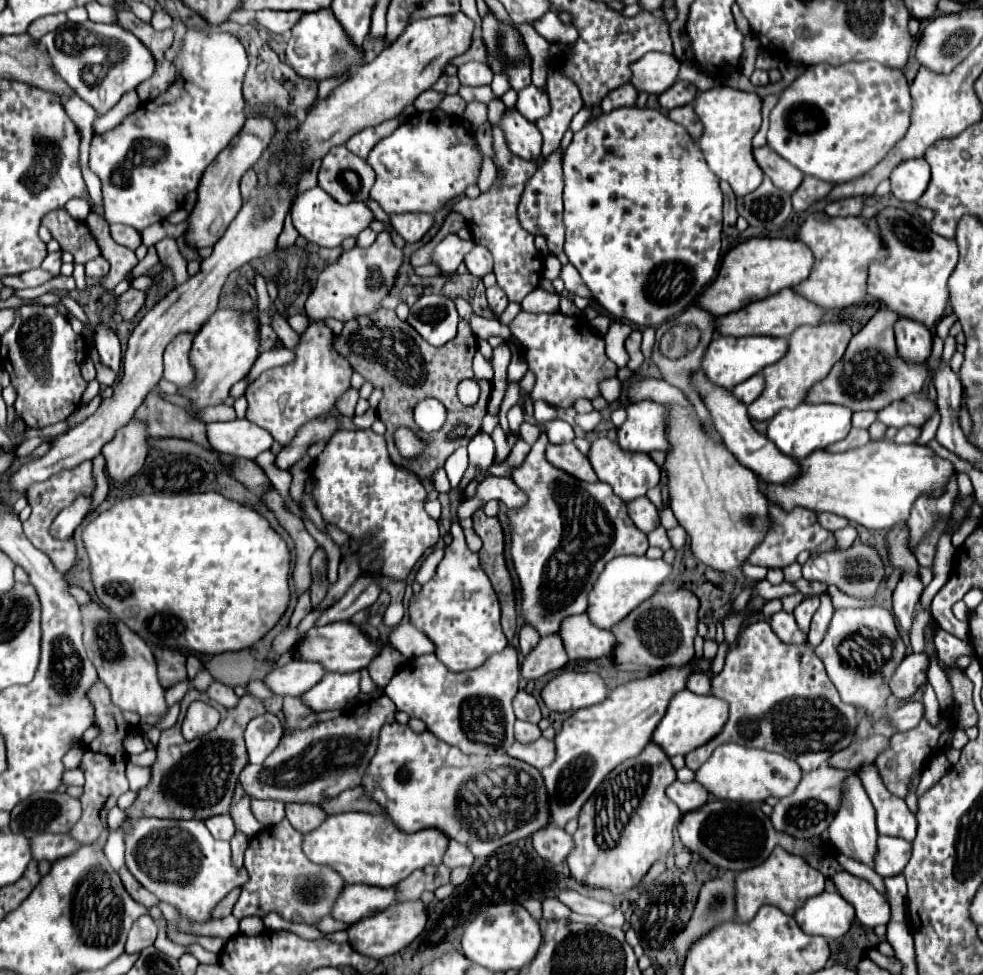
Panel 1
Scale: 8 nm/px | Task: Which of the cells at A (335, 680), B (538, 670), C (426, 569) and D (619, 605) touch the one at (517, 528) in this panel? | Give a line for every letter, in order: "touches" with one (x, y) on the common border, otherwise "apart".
A: apart
B: touches (549, 634)
C: apart
D: touches (601, 572)

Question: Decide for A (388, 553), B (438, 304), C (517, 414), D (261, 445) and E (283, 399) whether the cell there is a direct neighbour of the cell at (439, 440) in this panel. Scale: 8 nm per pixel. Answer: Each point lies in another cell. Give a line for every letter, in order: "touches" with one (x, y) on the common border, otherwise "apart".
A: touches (398, 464)
B: touches (429, 342)
C: apart
D: apart
E: touches (341, 354)

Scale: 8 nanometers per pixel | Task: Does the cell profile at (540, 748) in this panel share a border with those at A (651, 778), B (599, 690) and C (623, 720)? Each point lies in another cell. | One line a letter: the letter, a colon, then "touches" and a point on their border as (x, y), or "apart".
A: apart
B: apart
C: touches (555, 755)

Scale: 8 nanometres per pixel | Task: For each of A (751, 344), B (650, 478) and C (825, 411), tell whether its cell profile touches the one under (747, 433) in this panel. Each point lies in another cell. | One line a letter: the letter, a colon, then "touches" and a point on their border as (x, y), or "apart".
A: touches (712, 382)
B: apart
C: touches (779, 449)

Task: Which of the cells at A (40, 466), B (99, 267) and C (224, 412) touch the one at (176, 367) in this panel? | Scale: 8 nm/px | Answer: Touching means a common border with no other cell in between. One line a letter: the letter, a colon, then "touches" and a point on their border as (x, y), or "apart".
A: touches (167, 345)
B: apart
C: apart

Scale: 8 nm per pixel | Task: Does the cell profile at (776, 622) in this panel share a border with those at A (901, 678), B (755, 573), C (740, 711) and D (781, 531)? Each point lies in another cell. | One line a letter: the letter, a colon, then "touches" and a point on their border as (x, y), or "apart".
A: apart
B: apart
C: touches (781, 640)
D: apart

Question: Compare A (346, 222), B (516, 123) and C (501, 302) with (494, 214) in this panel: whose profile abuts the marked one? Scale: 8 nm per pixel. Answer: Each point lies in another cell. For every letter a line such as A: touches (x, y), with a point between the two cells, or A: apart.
A: apart
B: touches (511, 149)
C: touches (503, 291)

